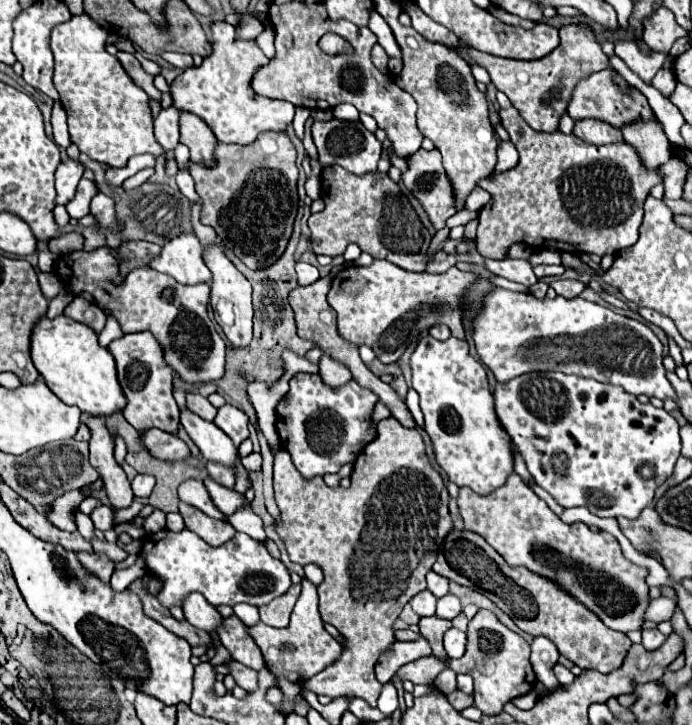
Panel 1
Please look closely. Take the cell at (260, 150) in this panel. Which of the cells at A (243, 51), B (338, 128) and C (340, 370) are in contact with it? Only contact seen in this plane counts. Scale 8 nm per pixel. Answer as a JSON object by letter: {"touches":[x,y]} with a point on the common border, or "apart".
{"A":{"touches":[254,141]},"B":"apart","C":"apart"}

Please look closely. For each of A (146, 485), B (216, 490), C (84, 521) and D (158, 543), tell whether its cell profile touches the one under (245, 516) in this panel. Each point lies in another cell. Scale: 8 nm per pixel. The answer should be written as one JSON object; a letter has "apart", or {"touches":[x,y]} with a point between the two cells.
{"A":"apart","B":{"touches":[236,510]},"C":"apart","D":{"touches":[248,536]}}

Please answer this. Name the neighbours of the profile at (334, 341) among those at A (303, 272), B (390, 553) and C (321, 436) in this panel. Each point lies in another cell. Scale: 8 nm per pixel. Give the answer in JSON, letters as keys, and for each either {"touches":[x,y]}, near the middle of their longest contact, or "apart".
{"A":{"touches":[309,284]},"B":{"touches":[402,423]},"C":{"touches":[366,387]}}

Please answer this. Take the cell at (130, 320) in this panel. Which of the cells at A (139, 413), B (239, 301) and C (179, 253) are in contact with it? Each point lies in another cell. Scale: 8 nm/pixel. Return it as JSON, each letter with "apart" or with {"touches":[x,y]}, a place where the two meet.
{"A":{"touches":[159,343]},"B":{"touches":[209,293]},"C":{"touches":[176,279]}}

